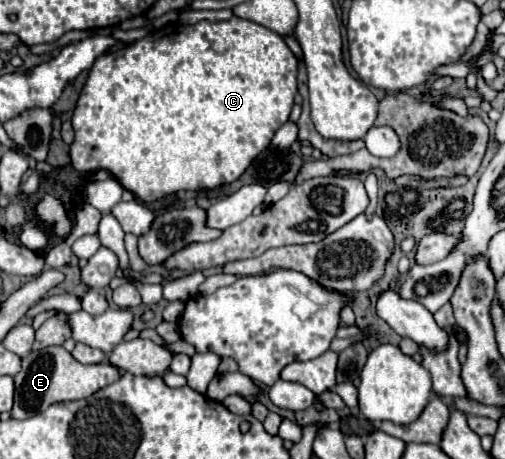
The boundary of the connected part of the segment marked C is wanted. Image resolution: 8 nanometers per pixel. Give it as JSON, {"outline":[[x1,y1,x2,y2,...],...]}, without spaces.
{"outline":[[233,16,227,22,197,22,195,26,189,26,189,32,179,32,179,36,149,36,143,40,137,40,117,52,107,52,95,60,95,64,89,70,89,78,79,94,77,106,71,116,71,126,75,132,75,138,69,146,71,166,79,170,81,174,89,176,97,170,107,170,121,182,123,188,133,192,135,198,141,202,155,202,169,194,177,194,181,190,213,190,223,184,235,182,251,164,251,160,263,152,275,132,289,120,291,108,293,108,293,96,297,94,297,58,287,48,283,38,275,32,271,32,265,26,259,26,255,22,243,20]]}

